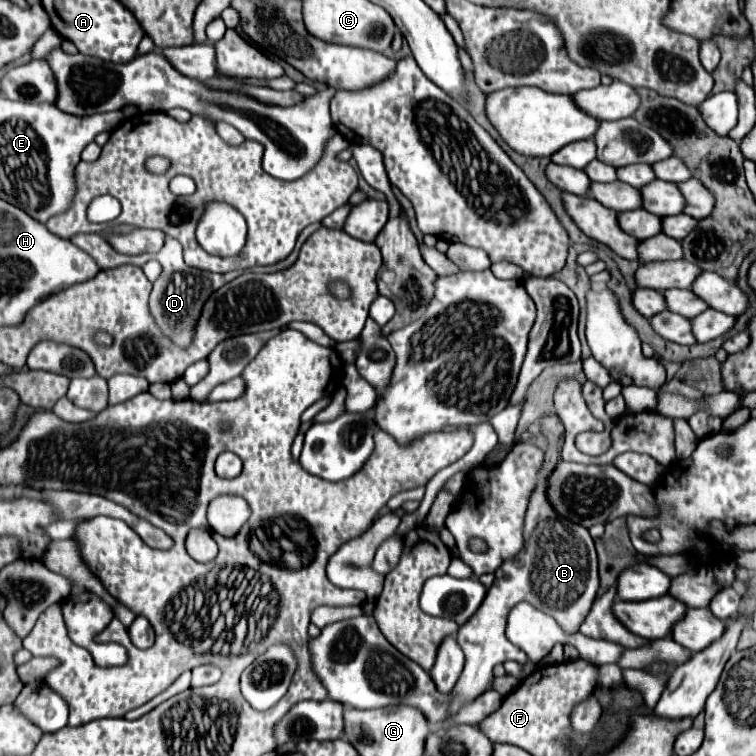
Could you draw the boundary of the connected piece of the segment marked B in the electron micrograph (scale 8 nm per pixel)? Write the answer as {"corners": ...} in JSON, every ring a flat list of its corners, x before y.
{"corners":[[549,413,541,417,541,435,547,439,547,451,541,471,537,475,537,485,533,489,525,513,523,547,513,559,503,561,503,565,495,571,495,581,487,589,481,609,457,633,457,641,465,653,465,669,459,683,453,689,455,699,451,711,459,709,459,705,467,701,473,701,491,687,493,665,505,663,509,659,521,665,527,663,526,654,517,651,517,647,505,637,507,615,517,603,527,601,531,605,537,605,541,611,551,613,551,617,563,629,575,633,579,631,583,617,587,617,595,601,599,589,599,575,597,575,597,553,593,539,585,527,565,521,561,515,557,515,557,511,547,499,547,477,551,475,551,471,555,471,555,465,561,461,557,441,563,435,563,431,565,429,559,417]]}

